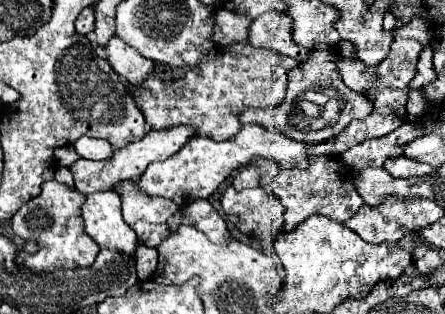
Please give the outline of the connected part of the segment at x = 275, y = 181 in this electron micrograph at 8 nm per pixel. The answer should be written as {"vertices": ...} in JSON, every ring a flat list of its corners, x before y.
{"vertices":[[309,157,307,169,281,169,277,177,265,175,260,179,258,186,269,189,285,207,285,231,295,229,301,221,305,221,311,215,325,215,343,223,363,205,363,199,355,189,351,173,345,167,341,167,335,157]]}

